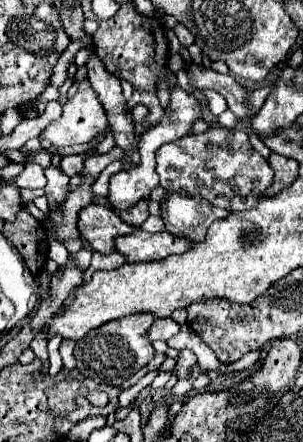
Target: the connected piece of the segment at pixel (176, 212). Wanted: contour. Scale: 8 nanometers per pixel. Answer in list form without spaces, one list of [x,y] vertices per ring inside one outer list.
[[[169,193],[167,203],[161,203],[161,209],[165,229],[195,243],[205,239],[209,225],[215,221],[215,207],[197,195],[191,197],[187,193]]]

